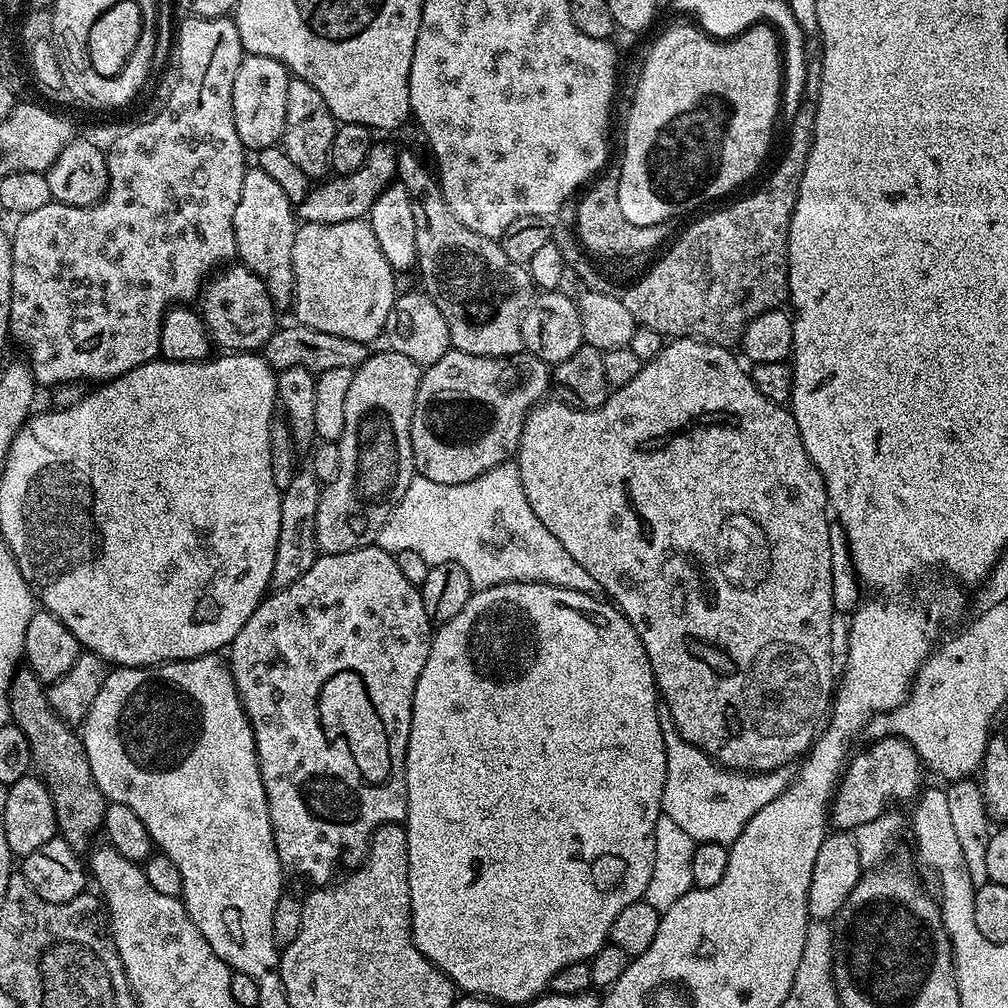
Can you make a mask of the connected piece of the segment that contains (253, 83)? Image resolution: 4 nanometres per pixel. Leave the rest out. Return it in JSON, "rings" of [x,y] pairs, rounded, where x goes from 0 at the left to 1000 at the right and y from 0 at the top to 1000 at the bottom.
{"rings":[[[243,55],[242,61],[236,65],[236,73],[232,73],[230,86],[232,125],[236,129],[236,137],[240,137],[245,150],[257,151],[260,148],[272,147],[281,140],[284,125],[284,85],[287,78],[285,65],[267,56]]]}

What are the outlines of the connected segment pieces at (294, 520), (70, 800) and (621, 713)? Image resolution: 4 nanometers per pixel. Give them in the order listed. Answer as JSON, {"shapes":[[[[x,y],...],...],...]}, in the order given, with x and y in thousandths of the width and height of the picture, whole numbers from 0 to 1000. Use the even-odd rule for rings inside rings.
{"shapes":[[[[309,466],[295,467],[286,484],[276,492],[276,523],[274,525],[274,549],[269,582],[287,583],[308,562],[312,562],[315,551],[313,538],[313,506],[317,497],[319,480],[313,476]]],[[[24,661],[12,672],[12,685],[10,688],[10,714],[17,718],[26,728],[26,736],[30,736],[30,748],[32,749],[32,760],[35,769],[43,774],[52,789],[54,796],[54,808],[56,809],[56,819],[59,828],[63,834],[77,846],[84,844],[83,840],[91,833],[94,825],[98,826],[103,819],[103,803],[105,795],[97,776],[93,776],[93,768],[89,764],[89,756],[85,752],[83,735],[80,727],[72,719],[63,714],[55,706],[48,695],[45,676],[40,675],[31,663]]],[[[513,577],[495,579],[489,583],[478,583],[469,586],[468,592],[446,613],[446,617],[436,620],[432,624],[427,641],[427,649],[423,653],[423,661],[419,661],[419,669],[415,673],[415,681],[409,693],[409,719],[405,733],[405,747],[401,757],[401,775],[405,778],[405,878],[407,879],[407,899],[409,900],[409,934],[415,942],[432,960],[438,960],[448,972],[449,977],[457,985],[466,988],[480,988],[483,992],[492,992],[498,998],[516,996],[523,998],[547,977],[550,966],[558,962],[558,958],[578,956],[586,953],[589,946],[598,937],[604,936],[605,919],[609,919],[609,911],[621,903],[629,895],[639,892],[641,879],[645,879],[645,867],[649,863],[649,819],[657,809],[655,797],[657,784],[661,780],[661,740],[657,736],[657,720],[653,720],[653,684],[651,674],[645,661],[645,653],[629,625],[615,604],[602,594],[585,587],[562,585],[545,579],[531,577]]]]}

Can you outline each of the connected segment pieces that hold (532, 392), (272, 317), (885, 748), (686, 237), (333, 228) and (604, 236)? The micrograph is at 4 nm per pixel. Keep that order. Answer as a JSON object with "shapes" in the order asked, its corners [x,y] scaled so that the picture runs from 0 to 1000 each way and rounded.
{"shapes":[[[[446,347],[435,355],[435,359],[424,362],[420,366],[417,382],[413,388],[413,398],[411,399],[411,411],[409,412],[409,422],[407,423],[407,438],[409,439],[409,453],[413,459],[412,467],[418,472],[427,474],[427,478],[436,480],[457,480],[466,478],[478,470],[482,470],[490,462],[501,459],[505,454],[511,453],[516,442],[516,432],[520,426],[520,416],[524,410],[541,396],[540,388],[546,385],[546,365],[540,358],[536,357],[526,348],[520,347],[511,353],[503,355],[498,353],[471,353]]],[[[237,260],[223,265],[201,287],[196,298],[196,309],[202,314],[202,322],[206,325],[207,334],[217,344],[219,341],[222,344],[219,346],[222,347],[250,349],[261,346],[262,340],[272,332],[276,324],[274,318],[276,307],[270,301],[260,276],[256,276],[256,272],[252,272]]],[[[880,730],[866,735],[861,743],[842,753],[838,766],[830,779],[822,803],[822,814],[830,824],[848,824],[858,815],[867,814],[876,809],[879,799],[885,796],[906,795],[914,785],[915,755],[898,734]]],[[[795,101],[783,123],[782,148],[771,161],[762,187],[688,219],[671,239],[666,239],[667,247],[636,278],[617,290],[621,308],[634,324],[653,327],[660,335],[689,335],[726,343],[749,313],[779,301],[782,225],[808,137],[809,102]]],[[[364,217],[330,222],[299,221],[292,232],[292,276],[293,316],[297,320],[364,342],[368,342],[369,337],[378,336],[383,315],[395,293],[395,274],[389,269],[387,260],[383,260],[383,252],[379,252],[379,244],[375,244],[375,236],[371,236],[371,228],[367,228]]],[[[596,174],[574,195],[575,203],[571,206],[571,222],[569,221],[571,237],[579,243],[584,251],[590,252],[592,255],[594,255],[593,253],[631,254],[634,250],[649,249],[659,237],[661,237],[660,239],[664,237],[663,222],[629,224],[629,220],[621,220],[621,216],[617,216],[617,208],[613,205],[612,176],[610,174],[598,175]]]]}

